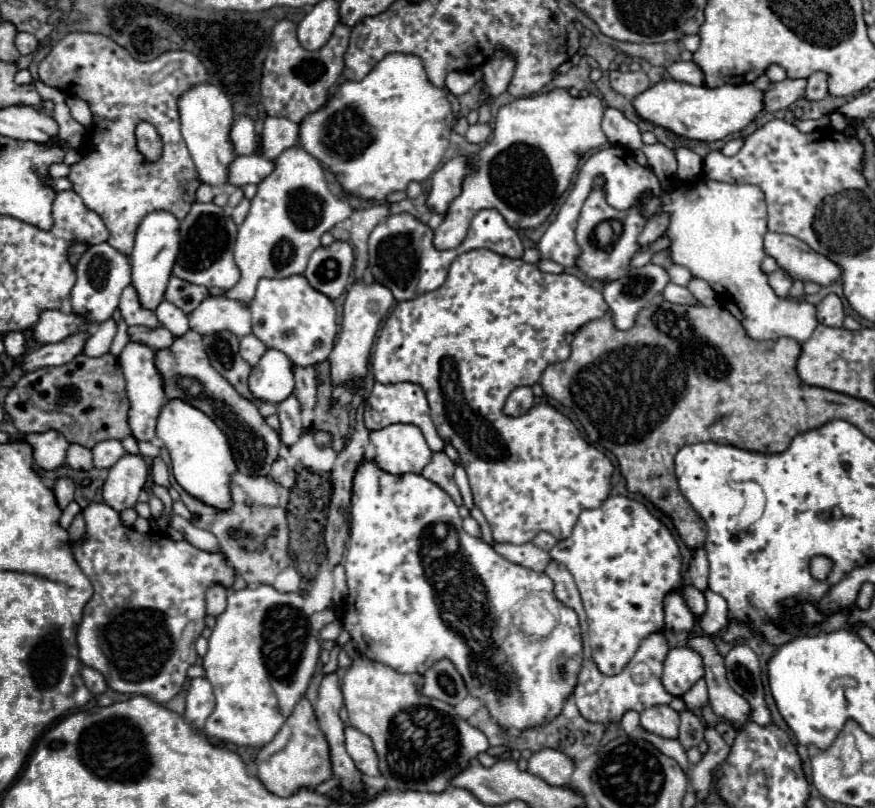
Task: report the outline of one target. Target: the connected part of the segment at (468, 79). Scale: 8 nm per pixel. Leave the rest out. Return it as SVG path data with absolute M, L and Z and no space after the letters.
M475 69L471 73L465 71L451 71L445 79L445 85L451 89L453 95L463 95L467 93L477 81L481 79L481 69Z

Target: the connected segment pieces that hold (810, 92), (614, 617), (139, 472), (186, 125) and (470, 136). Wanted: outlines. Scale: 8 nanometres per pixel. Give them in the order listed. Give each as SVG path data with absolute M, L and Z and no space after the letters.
M823 71L813 73L813 75L809 77L809 85L807 85L807 95L805 95L805 99L809 99L809 101L819 101L819 99L823 99L823 97L829 93L829 91L827 91L827 79L829 79L829 75L823 73Z
M621 495L607 497L601 507L583 511L573 533L549 555L575 577L587 613L593 661L603 675L621 673L645 637L665 631L663 599L681 585L683 557L671 531L643 503Z
M125 455L111 469L103 485L103 501L115 511L135 507L137 495L147 483L149 467L141 455Z
M201 83L189 87L179 97L179 115L181 115L181 135L187 143L191 159L199 171L199 179L209 185L227 183L227 167L233 161L235 153L229 149L229 141L225 141L225 133L229 133L229 125L233 125L233 107L229 97L211 83Z
M475 123L465 133L469 143L483 143L483 141L487 141L489 135L491 135L491 125L489 123Z

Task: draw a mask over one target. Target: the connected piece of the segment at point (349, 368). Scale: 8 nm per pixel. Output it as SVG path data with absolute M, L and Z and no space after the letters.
M355 281L353 287L347 291L345 299L345 313L343 313L343 323L341 323L341 333L339 333L339 343L335 345L329 361L331 361L331 379L335 385L345 383L345 381L357 381L367 373L367 357L369 349L373 345L375 333L379 329L381 319L387 315L389 307L393 305L393 295L389 289L377 283L365 283L365 281Z

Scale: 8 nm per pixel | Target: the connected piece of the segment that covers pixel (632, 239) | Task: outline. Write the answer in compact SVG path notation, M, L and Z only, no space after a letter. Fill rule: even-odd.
M599 175L593 181L593 189L583 205L579 225L577 225L577 243L581 247L581 257L577 259L577 267L591 279L603 281L603 279L621 279L625 273L629 273L629 261L631 257L639 251L637 237L643 231L647 217L641 213L641 205L617 211L613 209L607 199L605 199L605 189L603 189L605 179Z

